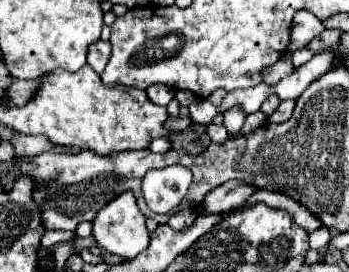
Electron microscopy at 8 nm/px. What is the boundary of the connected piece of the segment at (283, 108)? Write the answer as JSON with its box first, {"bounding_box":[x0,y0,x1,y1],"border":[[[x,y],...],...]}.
{"bounding_box":[268,100,294,124],"border":[[[282,100],[280,102],[280,106],[272,112],[272,116],[268,116],[268,124],[270,122],[274,122],[274,124],[278,124],[278,122],[286,122],[290,116],[292,116],[292,110],[294,110],[294,100]]]}

